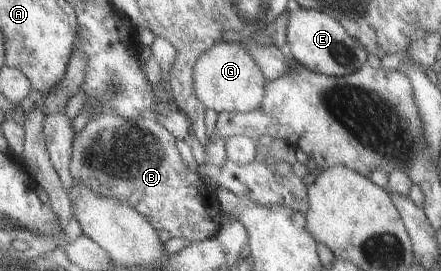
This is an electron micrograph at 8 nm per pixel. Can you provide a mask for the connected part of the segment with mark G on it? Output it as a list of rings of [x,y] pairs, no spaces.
[[[218,40],[198,57],[191,73],[195,98],[217,114],[255,110],[263,100],[265,81],[253,57],[236,41]]]

